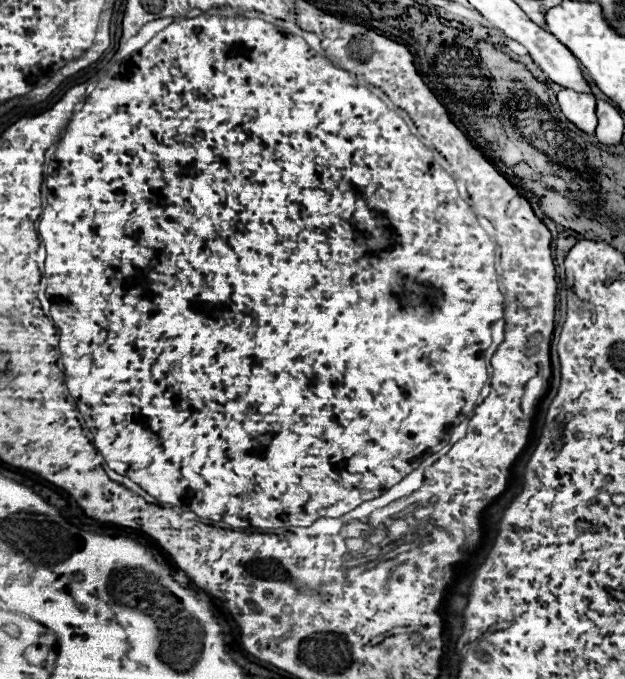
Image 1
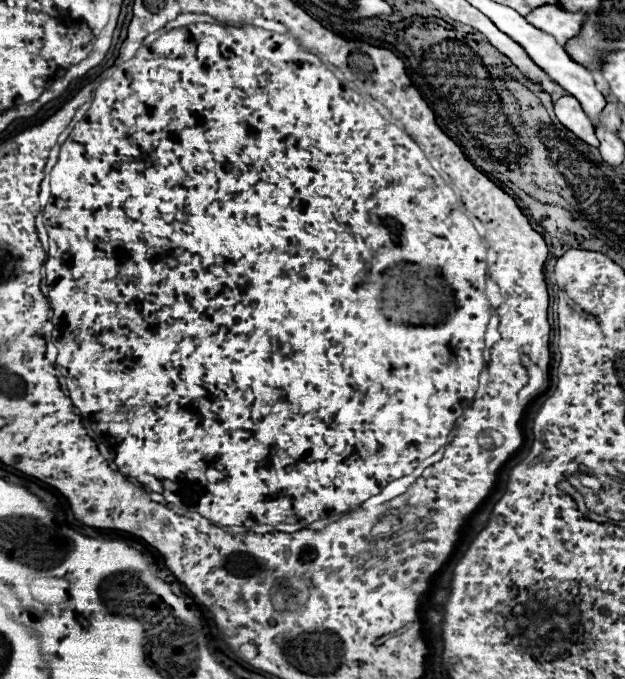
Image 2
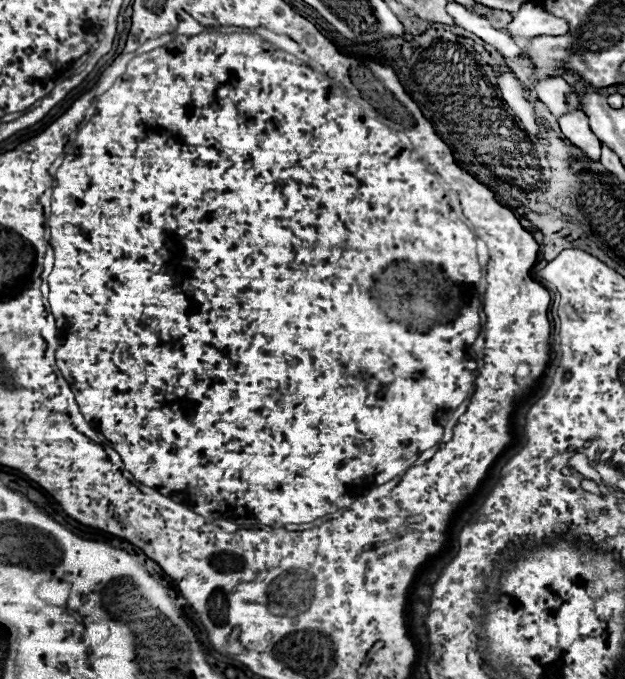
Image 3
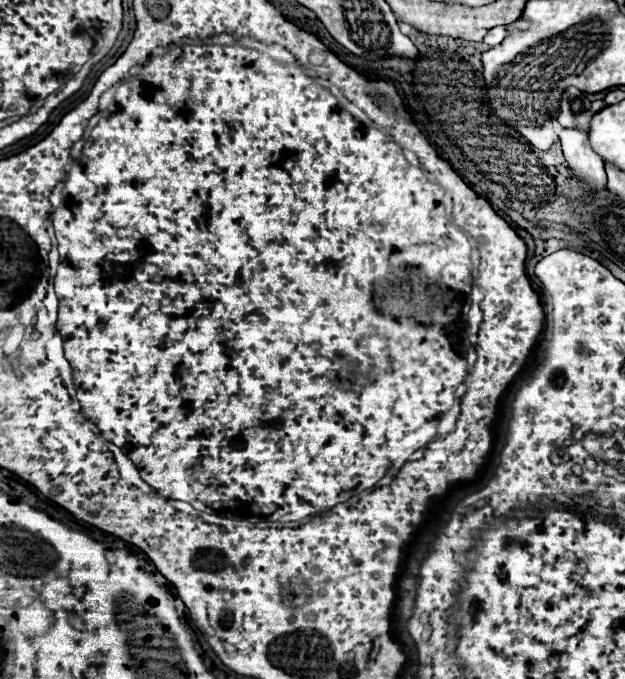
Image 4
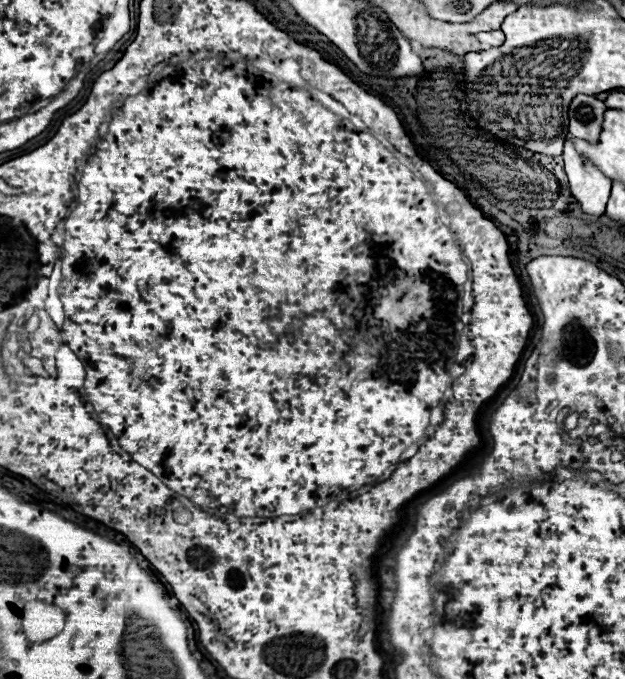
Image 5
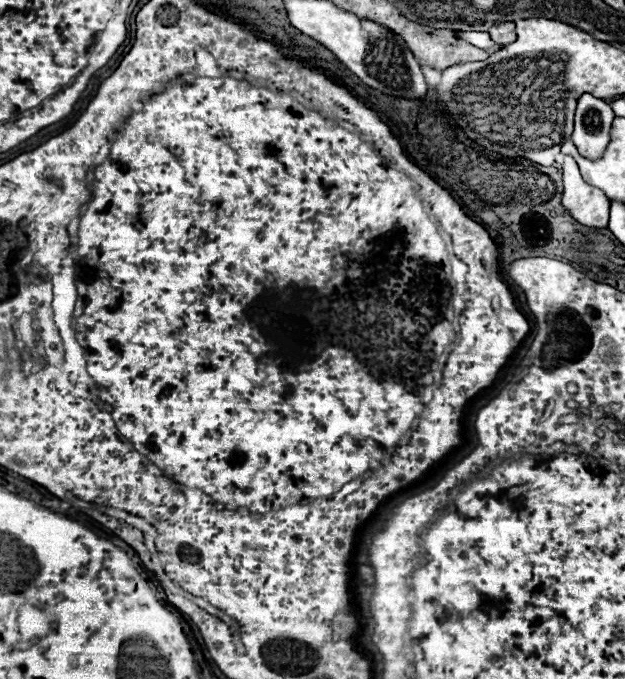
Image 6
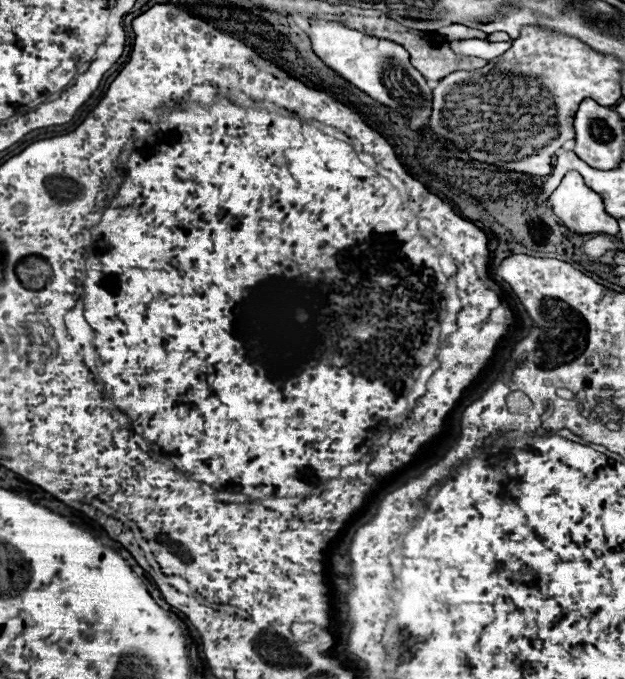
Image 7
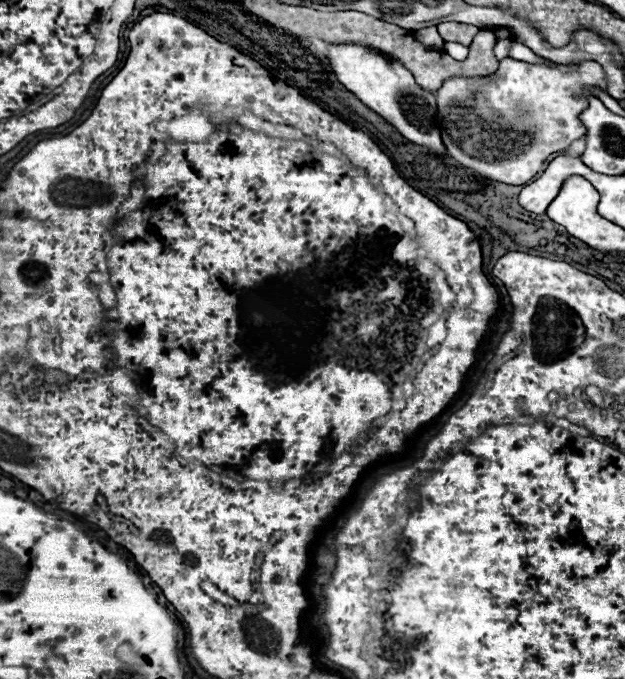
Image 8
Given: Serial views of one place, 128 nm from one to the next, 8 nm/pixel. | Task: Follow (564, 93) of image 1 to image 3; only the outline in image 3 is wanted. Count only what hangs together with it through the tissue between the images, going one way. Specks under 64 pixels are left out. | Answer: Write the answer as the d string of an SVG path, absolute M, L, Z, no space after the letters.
M574 110L568 114L562 114L558 118L560 128L564 136L576 144L580 150L584 150L592 160L600 160L600 140L594 136L594 132L588 126L588 116L582 110Z

